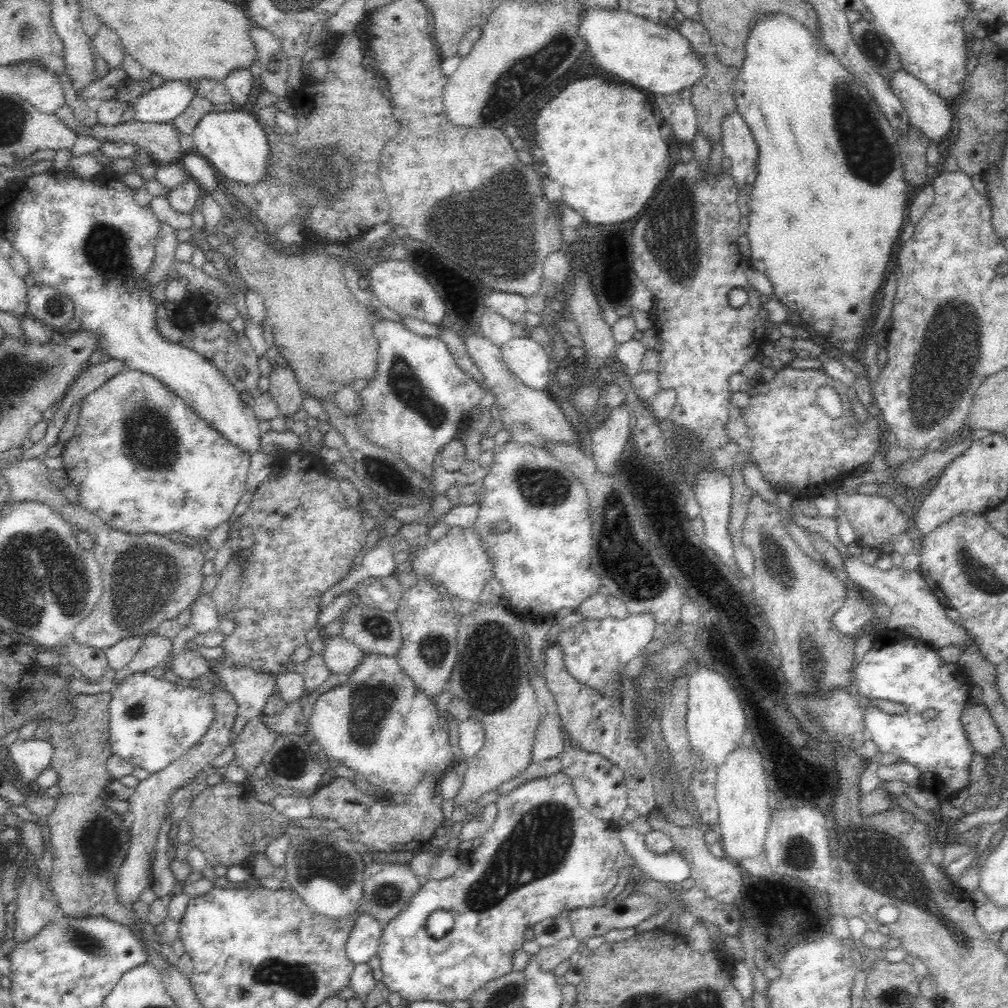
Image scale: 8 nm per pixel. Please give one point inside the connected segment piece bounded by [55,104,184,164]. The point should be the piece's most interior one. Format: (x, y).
(160, 140)

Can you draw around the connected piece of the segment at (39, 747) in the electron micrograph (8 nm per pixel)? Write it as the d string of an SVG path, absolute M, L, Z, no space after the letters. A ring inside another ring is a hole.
M16 741L6 752L20 771L20 776L32 783L38 776L51 766L53 747L49 743L36 741Z

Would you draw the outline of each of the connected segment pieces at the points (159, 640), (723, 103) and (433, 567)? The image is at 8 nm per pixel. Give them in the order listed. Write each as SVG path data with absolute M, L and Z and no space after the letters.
M150 632L143 636L142 644L132 660L123 669L115 672L114 687L134 673L145 673L157 665L161 666L161 663L171 655L172 641L157 632Z
M713 52L702 56L702 60L706 74L690 88L691 101L697 114L698 131L714 144L721 142L721 119L727 113L736 112L730 92L735 72L722 65Z
M452 526L450 532L444 534L440 540L430 539L426 548L413 550L410 561L412 573L418 577L432 575L435 584L445 594L450 594L449 598L458 597L473 602L484 600L484 584L489 578L494 578L489 556L473 528L462 530Z

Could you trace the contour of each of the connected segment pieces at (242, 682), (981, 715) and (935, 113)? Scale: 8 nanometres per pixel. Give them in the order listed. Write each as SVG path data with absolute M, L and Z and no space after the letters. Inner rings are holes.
M208 661L208 664L211 672L218 675L219 681L224 681L224 687L232 693L237 702L237 715L229 739L229 748L233 751L244 724L254 716L261 716L266 700L272 694L279 694L275 677L243 666L215 661Z
M967 704L960 716L960 723L975 752L988 757L1004 745L1002 734L984 705Z
M900 68L894 76L890 76L888 85L900 98L911 126L915 126L930 143L942 142L950 134L954 120L953 107L913 74Z

